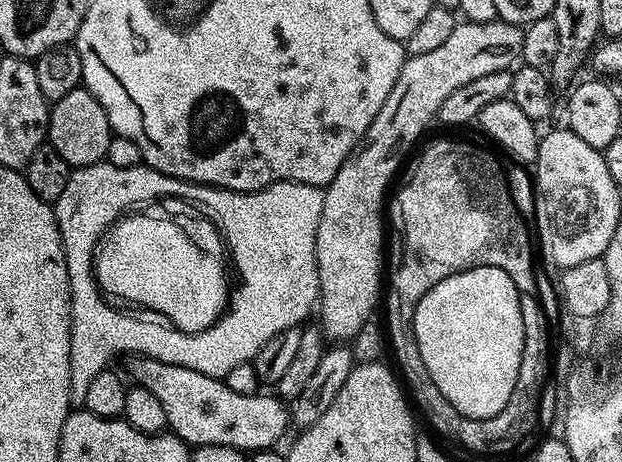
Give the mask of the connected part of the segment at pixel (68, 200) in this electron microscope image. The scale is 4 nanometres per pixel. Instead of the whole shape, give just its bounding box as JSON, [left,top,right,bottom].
[52,161,324,405]

